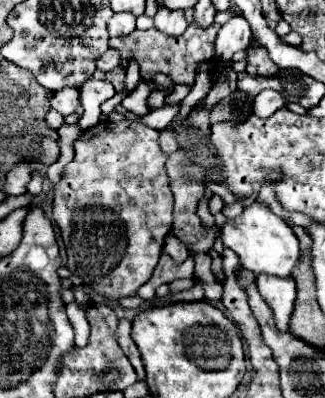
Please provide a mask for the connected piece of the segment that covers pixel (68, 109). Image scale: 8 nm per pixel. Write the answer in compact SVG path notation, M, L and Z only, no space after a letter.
M63 89L53 93L51 97L51 107L57 109L61 115L71 115L71 113L81 113L81 101L77 89Z

